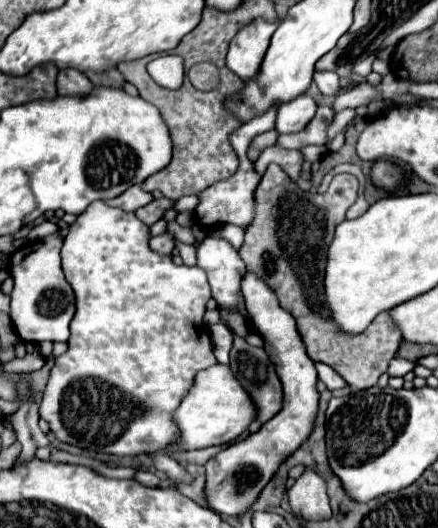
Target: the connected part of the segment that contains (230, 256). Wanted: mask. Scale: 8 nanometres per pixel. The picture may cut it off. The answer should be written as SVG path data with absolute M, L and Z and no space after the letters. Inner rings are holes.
M207 237L197 245L197 265L207 273L217 305L237 311L241 279L247 273L237 249L233 249L233 245L225 239Z

